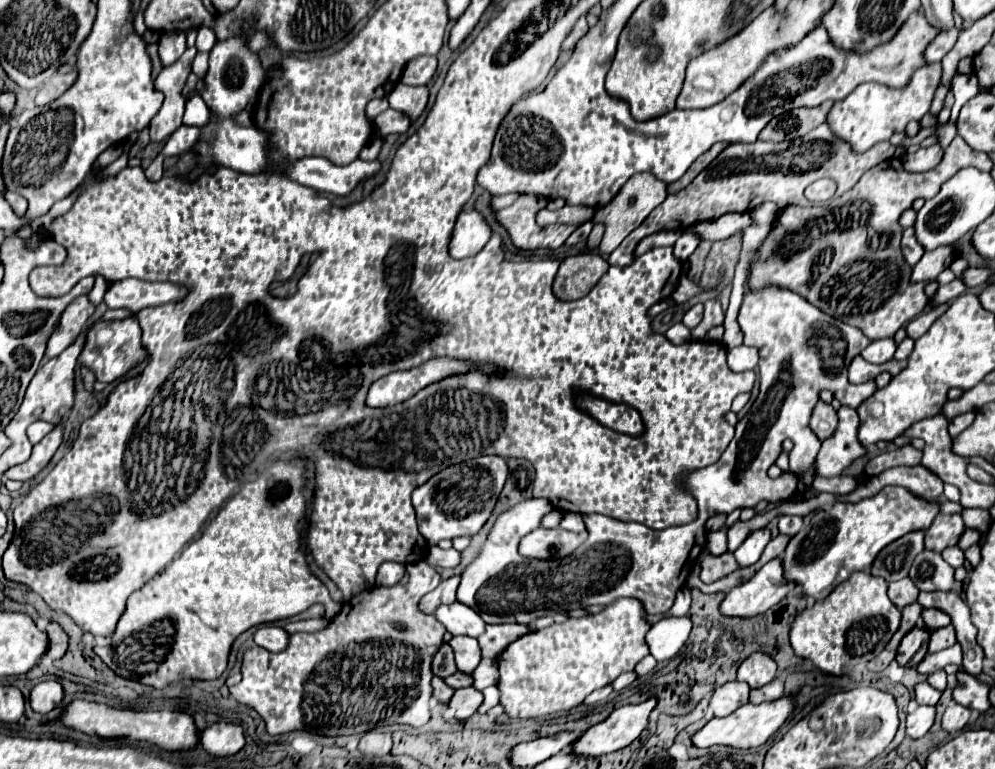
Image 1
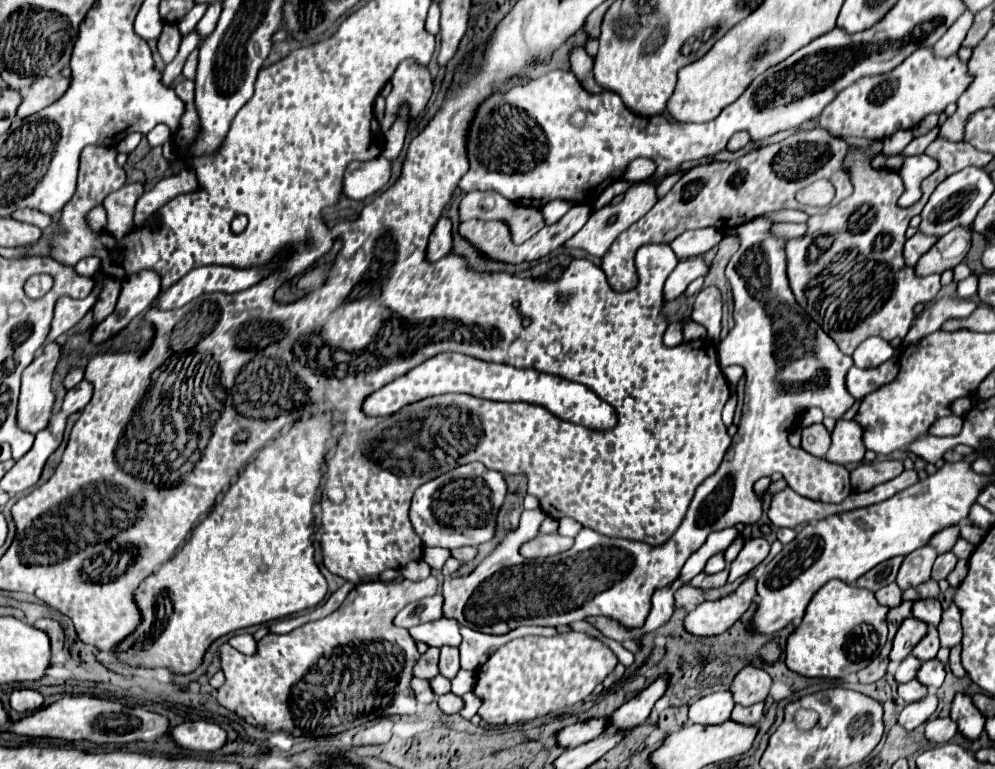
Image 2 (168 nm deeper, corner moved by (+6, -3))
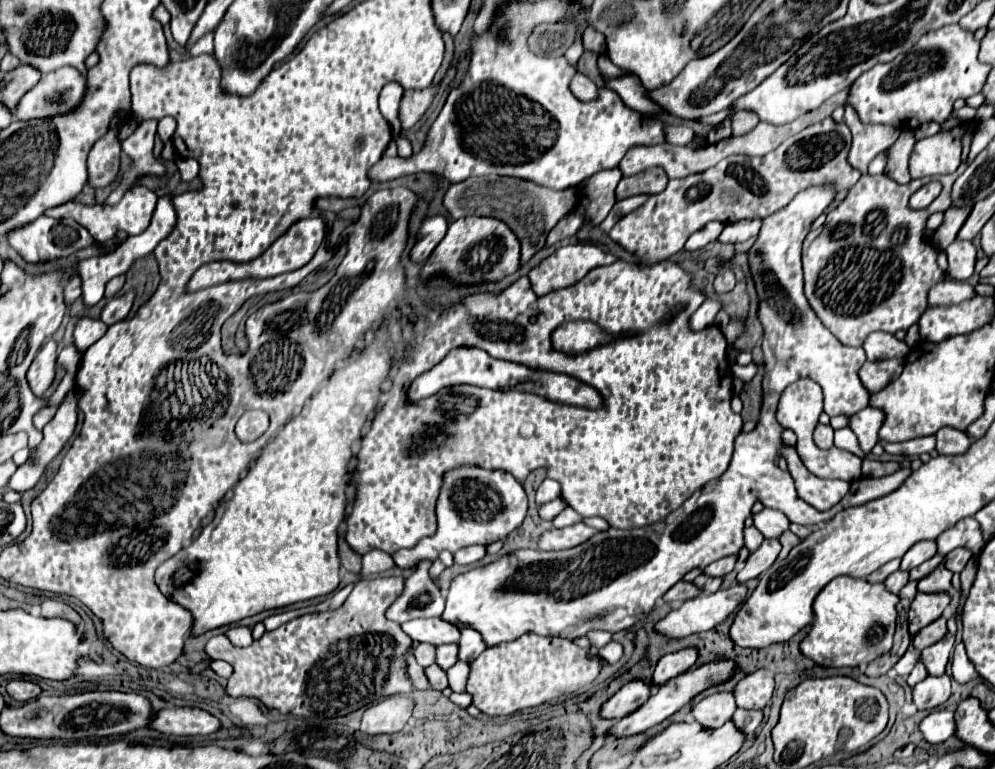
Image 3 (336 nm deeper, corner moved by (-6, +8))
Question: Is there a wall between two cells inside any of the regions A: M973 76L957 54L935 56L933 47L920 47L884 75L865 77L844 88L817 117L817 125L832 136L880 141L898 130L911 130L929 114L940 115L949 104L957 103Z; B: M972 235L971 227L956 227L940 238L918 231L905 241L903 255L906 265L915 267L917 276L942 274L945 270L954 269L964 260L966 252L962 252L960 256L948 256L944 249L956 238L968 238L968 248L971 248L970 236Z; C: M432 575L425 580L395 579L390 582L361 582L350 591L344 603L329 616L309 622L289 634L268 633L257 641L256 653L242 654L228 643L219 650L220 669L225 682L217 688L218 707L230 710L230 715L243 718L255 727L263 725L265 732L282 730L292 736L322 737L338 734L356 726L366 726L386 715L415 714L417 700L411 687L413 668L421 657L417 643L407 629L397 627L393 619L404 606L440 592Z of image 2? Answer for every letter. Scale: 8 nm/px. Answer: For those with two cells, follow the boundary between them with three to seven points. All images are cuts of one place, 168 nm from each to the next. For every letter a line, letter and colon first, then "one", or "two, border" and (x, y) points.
A: one
B: two, border (939, 238), (916, 262), (915, 266)
C: one

